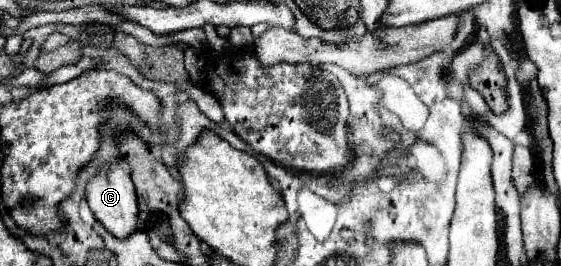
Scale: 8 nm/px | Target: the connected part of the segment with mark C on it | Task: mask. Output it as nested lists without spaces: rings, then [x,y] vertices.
[[[110,166],[110,170],[100,170],[96,178],[92,178],[86,186],[86,200],[96,220],[118,240],[130,238],[138,230],[138,196],[132,184],[130,174],[126,174],[120,166]]]

